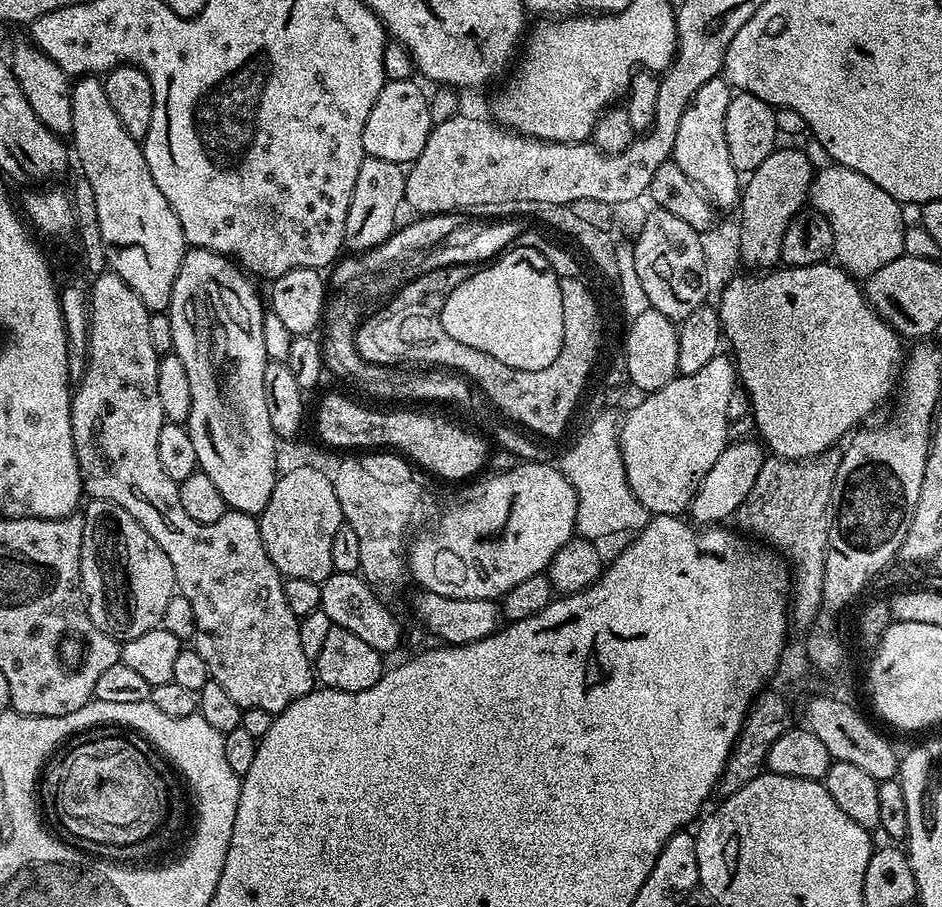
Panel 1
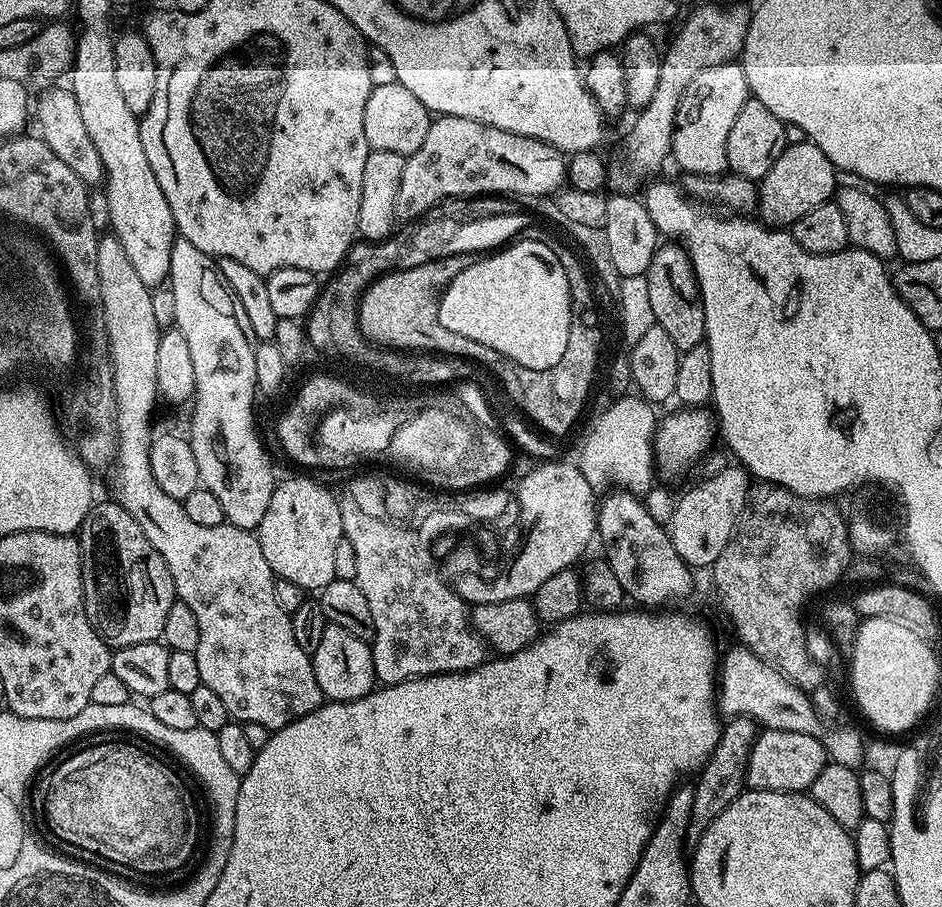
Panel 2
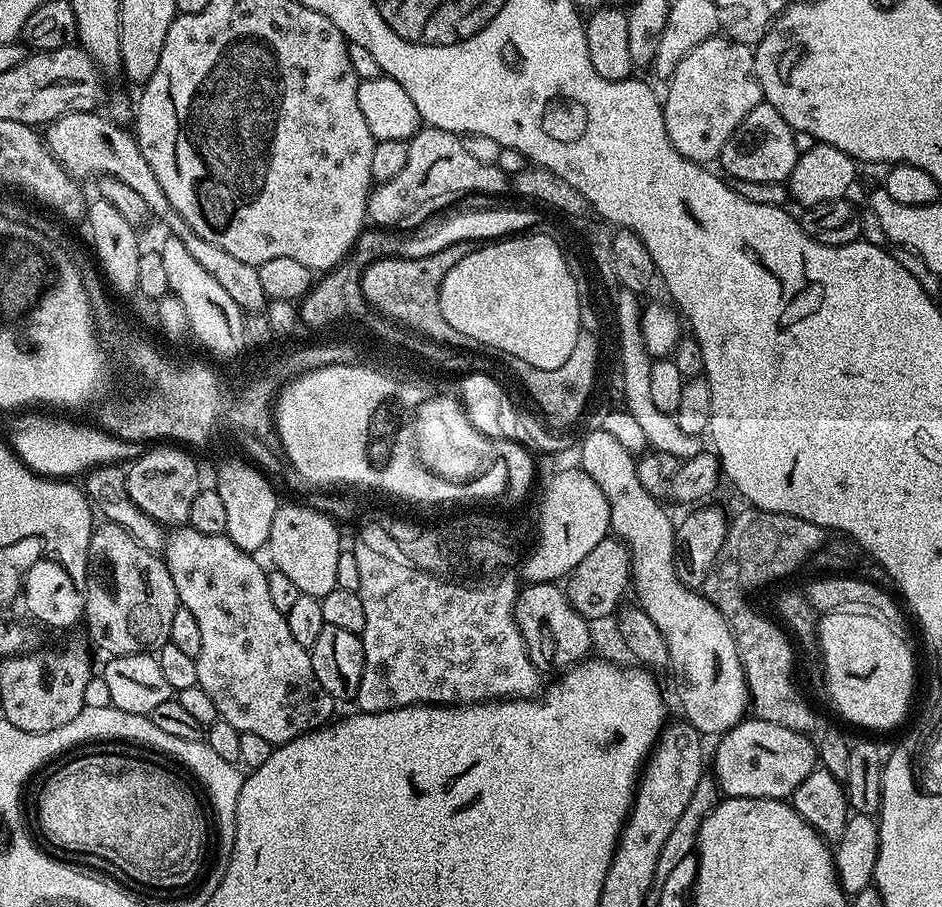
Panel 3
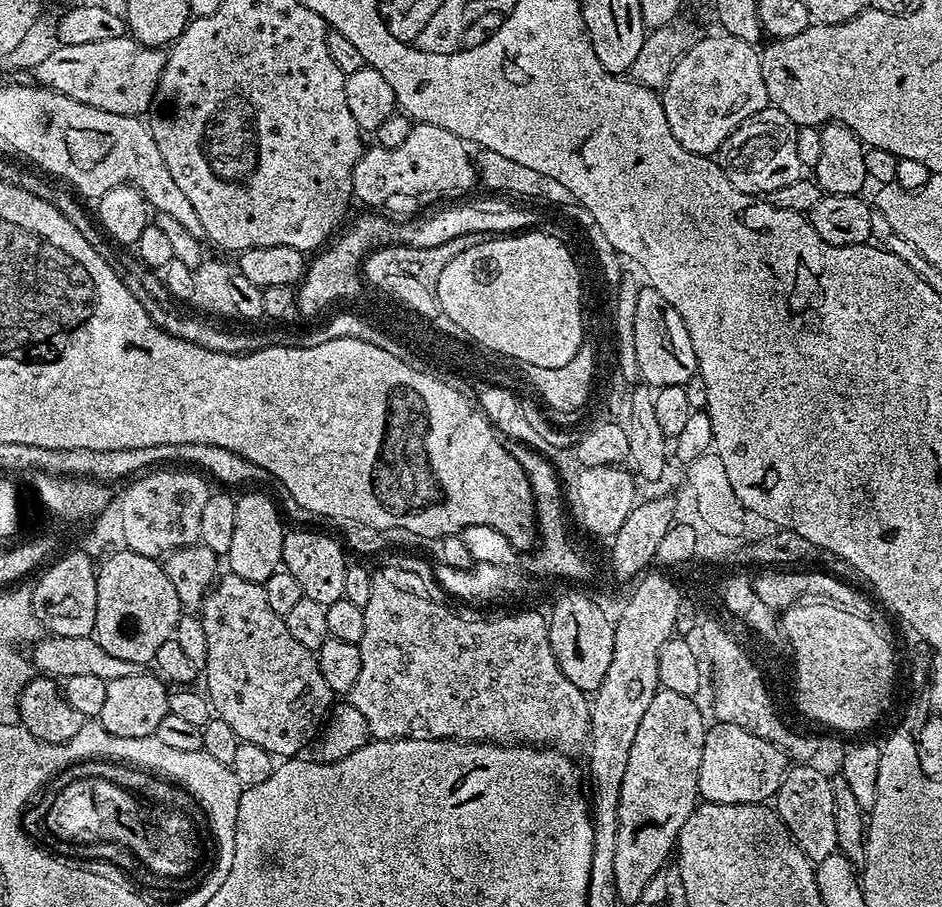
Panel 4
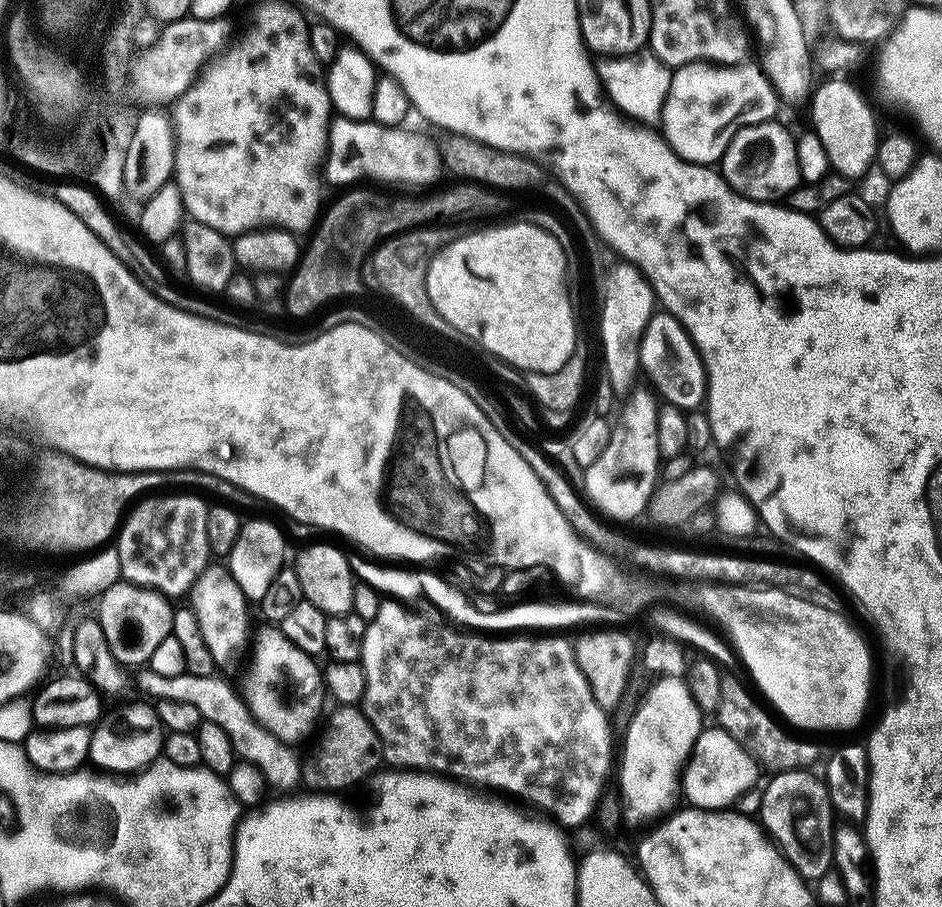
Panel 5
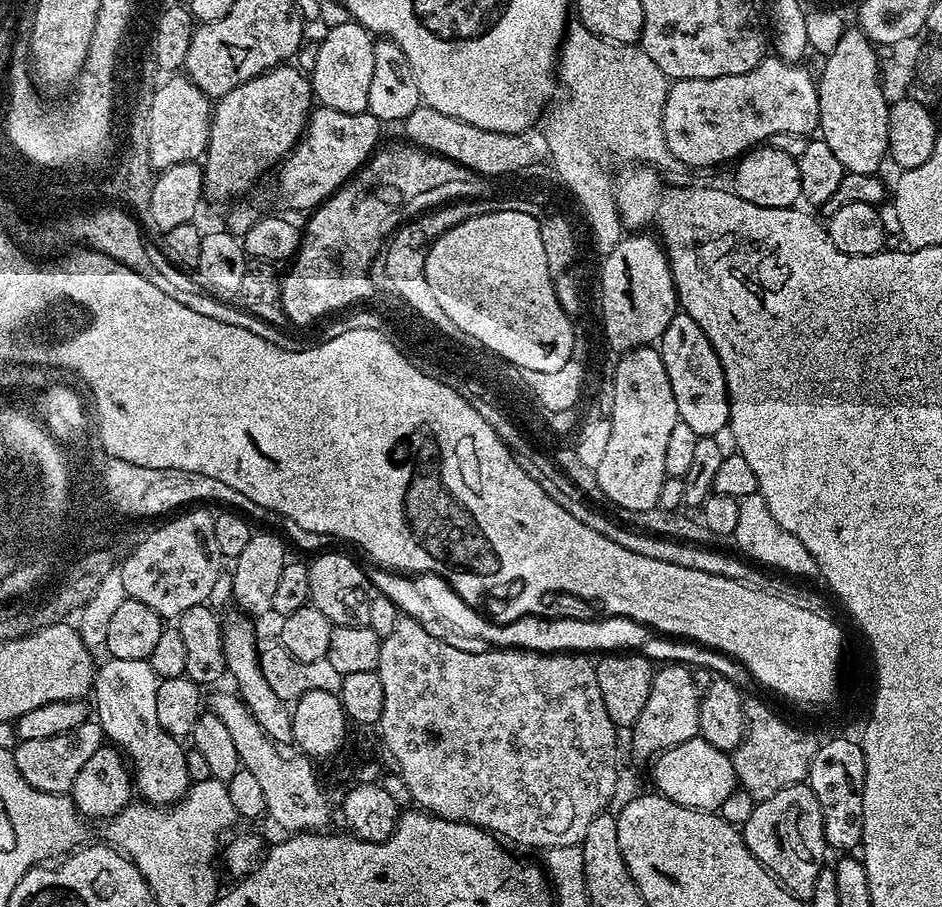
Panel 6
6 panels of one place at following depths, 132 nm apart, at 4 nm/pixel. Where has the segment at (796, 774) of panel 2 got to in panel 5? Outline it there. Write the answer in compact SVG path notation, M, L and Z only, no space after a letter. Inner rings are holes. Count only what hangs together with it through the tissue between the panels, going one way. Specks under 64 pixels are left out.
M719 726L705 727L694 742L692 757L684 766L683 799L694 808L731 809L740 796L757 787L759 771L758 762L726 729Z

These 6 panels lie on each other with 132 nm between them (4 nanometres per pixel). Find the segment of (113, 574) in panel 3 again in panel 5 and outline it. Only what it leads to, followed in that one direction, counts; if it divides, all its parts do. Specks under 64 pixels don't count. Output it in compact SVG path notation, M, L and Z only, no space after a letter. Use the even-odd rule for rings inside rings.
M119 582L106 589L99 597L98 603L100 629L102 634L106 634L108 651L121 666L147 665L150 654L154 654L154 649L161 644L162 638L172 634L173 601L160 592L155 592L153 588Z

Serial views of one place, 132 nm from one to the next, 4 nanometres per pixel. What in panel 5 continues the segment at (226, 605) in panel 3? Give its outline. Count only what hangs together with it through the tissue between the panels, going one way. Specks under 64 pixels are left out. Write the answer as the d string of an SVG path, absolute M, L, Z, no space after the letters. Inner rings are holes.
M264 627L268 628L260 628L257 632L255 629L251 637L252 657L248 660L248 669L245 670L244 677L241 678L240 684L238 683L238 691L252 712L253 718L263 725L265 730L282 743L297 746L296 744L302 743L312 731L315 733L321 723L320 711L324 708L324 700L326 701L324 673L321 665L313 657L298 650L298 646L294 646L294 642L290 642L290 638L286 638L286 634L280 631L279 627ZM291 716L293 724L280 724L283 720L290 719ZM316 723L318 723L317 726Z

